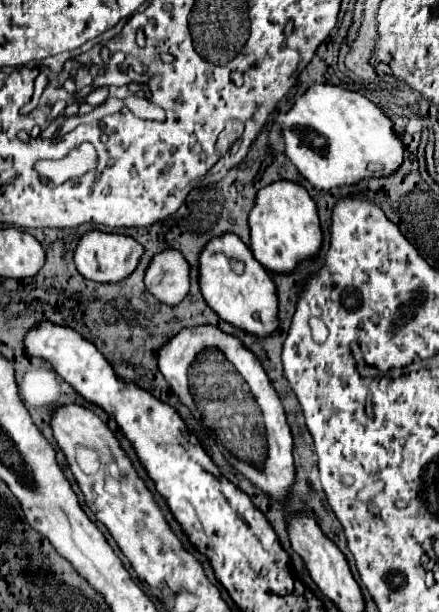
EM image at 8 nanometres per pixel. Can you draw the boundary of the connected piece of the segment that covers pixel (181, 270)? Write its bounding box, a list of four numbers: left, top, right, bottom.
[144,250,190,306]

